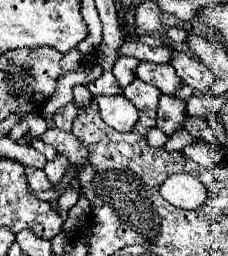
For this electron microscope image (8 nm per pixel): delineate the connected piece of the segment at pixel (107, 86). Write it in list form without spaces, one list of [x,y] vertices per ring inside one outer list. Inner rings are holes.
[[[105,71],[99,79],[91,81],[87,85],[87,89],[91,91],[91,95],[119,95],[121,93],[121,85],[119,81],[115,79],[115,75],[111,71]]]

